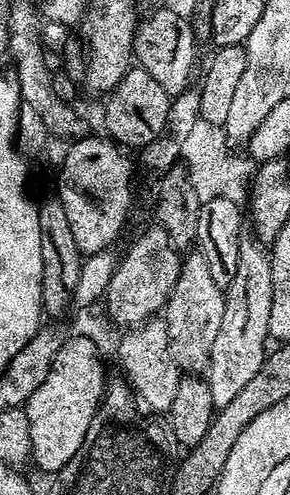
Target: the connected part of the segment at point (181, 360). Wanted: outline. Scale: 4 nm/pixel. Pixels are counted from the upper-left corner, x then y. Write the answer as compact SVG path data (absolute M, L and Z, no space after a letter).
M200 251L187 252L181 258L174 290L164 306L170 350L179 370L198 375L207 368L212 343L215 342L216 331L223 318L224 303L223 289L213 281L212 275L208 275L208 259Z

